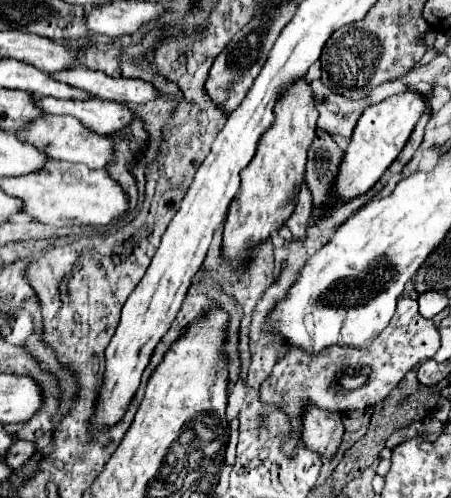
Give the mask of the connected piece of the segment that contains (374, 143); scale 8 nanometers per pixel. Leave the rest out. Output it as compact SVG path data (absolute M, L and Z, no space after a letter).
M407 88L405 92L393 94L385 98L379 104L373 104L365 108L361 120L355 126L353 138L349 142L349 148L345 152L345 158L341 162L341 170L337 176L337 192L341 200L351 200L359 194L365 194L373 184L385 174L385 170L395 162L399 152L405 148L417 120L425 112L425 96L417 90Z

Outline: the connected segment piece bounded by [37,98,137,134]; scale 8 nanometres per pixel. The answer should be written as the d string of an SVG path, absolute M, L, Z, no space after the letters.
M39 98L39 108L49 114L69 114L99 134L115 134L127 128L137 116L119 102L109 100L57 100Z

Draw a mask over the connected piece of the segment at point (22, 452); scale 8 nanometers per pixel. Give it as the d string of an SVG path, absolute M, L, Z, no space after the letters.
M17 440L15 444L13 444L13 448L9 450L9 454L7 454L7 464L11 466L11 468L21 468L27 460L31 460L33 458L33 454L35 454L35 444L33 442L27 442L27 440Z

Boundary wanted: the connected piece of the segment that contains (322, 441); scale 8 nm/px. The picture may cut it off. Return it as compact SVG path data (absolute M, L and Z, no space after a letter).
M315 404L305 406L301 414L301 438L311 450L331 458L339 448L341 436L343 424L339 412L325 412Z

